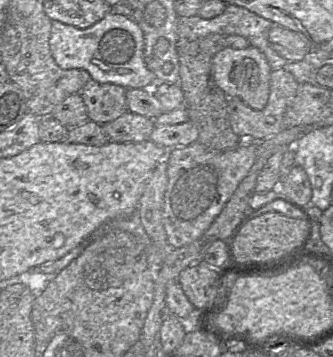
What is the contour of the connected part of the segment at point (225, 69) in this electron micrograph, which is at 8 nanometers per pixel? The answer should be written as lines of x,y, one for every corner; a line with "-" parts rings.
225,47
211,58
212,77
227,97
239,97
254,110
262,110
269,98
270,74
272,72
264,54
256,47
244,49

